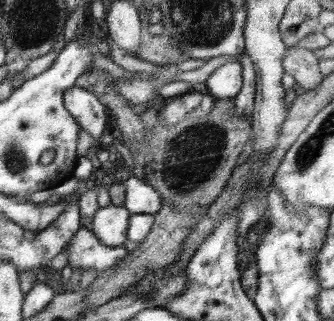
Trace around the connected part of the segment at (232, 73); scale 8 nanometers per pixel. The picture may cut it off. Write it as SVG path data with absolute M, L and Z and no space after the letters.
M228 61L205 80L207 92L215 96L216 100L235 98L243 85L242 71L240 61Z

